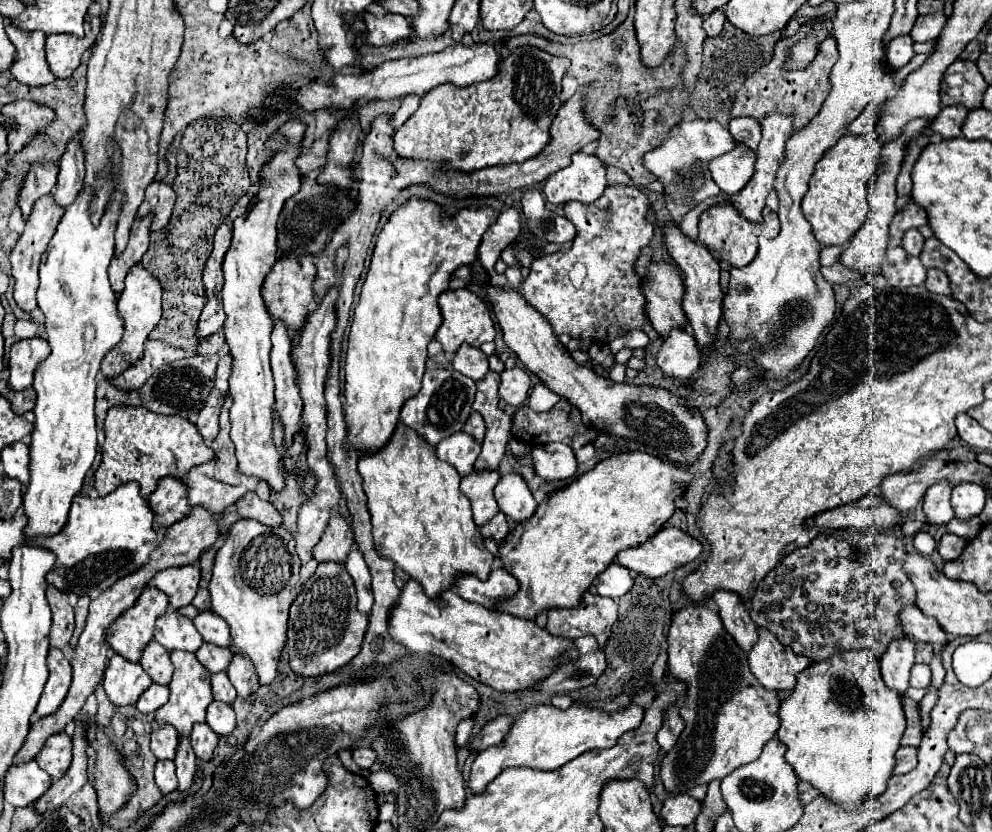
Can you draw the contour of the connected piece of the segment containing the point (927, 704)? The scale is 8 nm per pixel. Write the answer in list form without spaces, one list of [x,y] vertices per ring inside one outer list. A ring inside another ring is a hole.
[[[930,687],[930,689],[926,691],[926,695],[924,695],[924,699],[920,701],[920,707],[924,707],[924,729],[926,729],[926,725],[928,725],[928,719],[930,719],[930,711],[932,711],[932,707],[934,707],[936,699],[938,699],[938,689]]]

